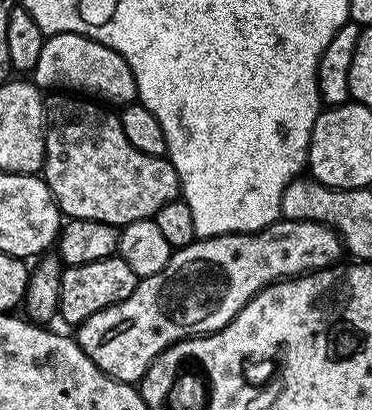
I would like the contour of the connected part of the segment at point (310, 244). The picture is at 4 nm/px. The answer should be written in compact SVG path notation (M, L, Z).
M281 218L278 221L272 222L270 226L265 226L252 234L220 234L214 238L197 238L191 244L174 249L172 253L170 253L167 264L162 270L155 272L151 276L140 279L135 288L135 292L131 292L131 296L127 296L127 300L119 300L115 304L111 304L99 312L95 312L95 316L87 316L87 320L83 320L76 327L77 331L75 331L75 337L79 344L79 348L83 348L83 352L87 352L89 359L93 361L104 374L120 382L137 384L140 383L141 378L147 372L147 368L149 368L153 361L171 344L181 342L185 338L196 338L202 334L214 334L216 330L222 330L227 323L231 320L235 320L237 313L239 313L263 287L270 286L272 282L280 282L283 278L295 278L299 274L310 274L313 270L325 270L328 266L338 265L338 263L342 261L341 254L343 255L341 237L338 236L330 226L325 226L321 222L312 222L311 220Z

